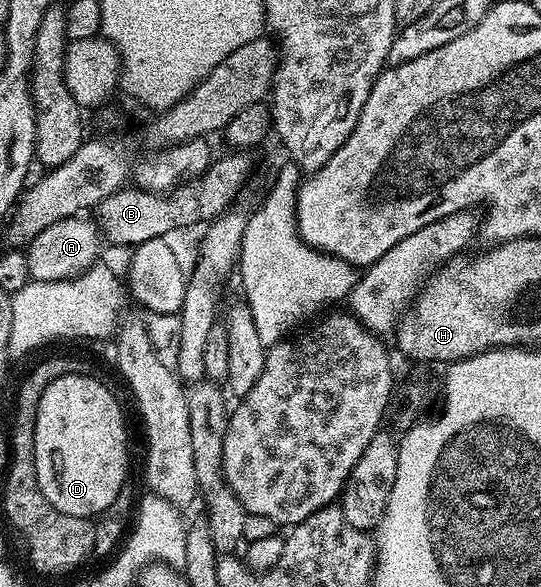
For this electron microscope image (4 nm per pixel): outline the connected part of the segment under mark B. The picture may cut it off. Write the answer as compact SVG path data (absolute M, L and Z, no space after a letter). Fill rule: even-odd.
M228 152L225 158L217 157L200 177L185 181L168 193L153 192L148 188L125 188L114 192L95 207L95 221L107 241L109 238L114 245L127 248L171 235L171 230L180 230L183 226L196 226L199 222L207 224L229 209L240 189L247 184L248 173L252 170L248 158L251 157L244 152Z

